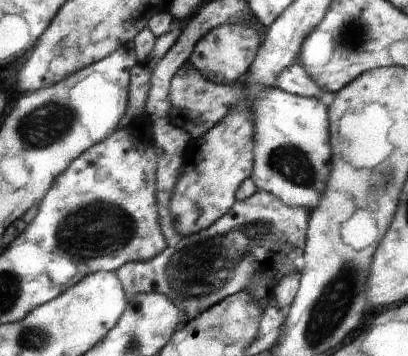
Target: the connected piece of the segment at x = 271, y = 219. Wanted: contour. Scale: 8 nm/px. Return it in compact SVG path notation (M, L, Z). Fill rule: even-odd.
M167 117L152 120L152 131L154 152L157 152L156 176L159 177L159 185L155 190L157 201L157 214L159 228L162 237L166 240L168 248L158 256L149 261L128 262L122 269L115 270L119 275L120 282L127 290L128 298L138 293L159 292L168 295L176 306L183 310L184 322L194 321L199 314L206 312L211 306L218 305L224 298L236 293L249 291L252 282L256 278L266 278L268 282L272 280L276 266L280 264L292 264L295 269L304 268L304 250L307 242L307 226L310 224L310 212L303 207L287 206L282 199L267 191L257 190L248 199L237 201L232 209L223 218L220 218L215 225L200 233L182 237L173 224L170 215L169 203L173 194L173 189L181 176L183 158L188 152L187 147L191 142L191 137L182 129L173 126Z

